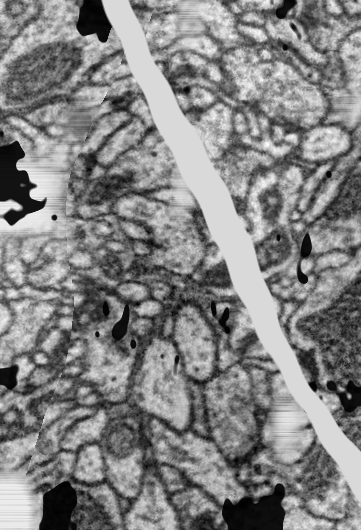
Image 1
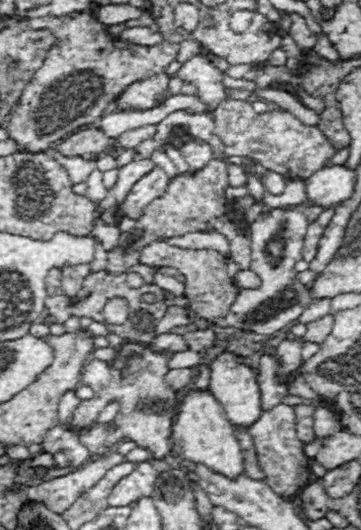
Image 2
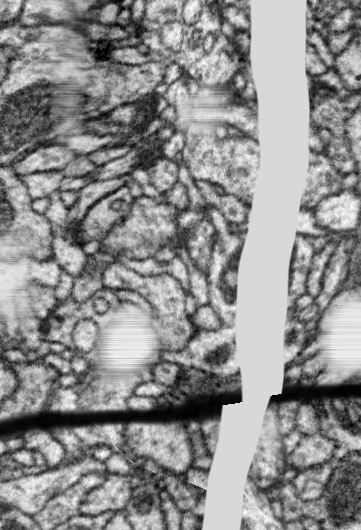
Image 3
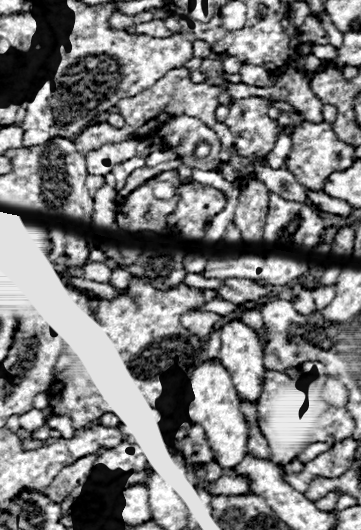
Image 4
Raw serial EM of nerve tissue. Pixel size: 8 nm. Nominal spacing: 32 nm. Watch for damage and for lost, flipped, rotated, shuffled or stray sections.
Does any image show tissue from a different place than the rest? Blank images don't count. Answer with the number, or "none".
none

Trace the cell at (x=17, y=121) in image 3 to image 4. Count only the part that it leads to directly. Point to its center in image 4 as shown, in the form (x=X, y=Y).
(x=91, y=67)

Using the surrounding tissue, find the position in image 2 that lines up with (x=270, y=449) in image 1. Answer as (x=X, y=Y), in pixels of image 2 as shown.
(x=322, y=484)

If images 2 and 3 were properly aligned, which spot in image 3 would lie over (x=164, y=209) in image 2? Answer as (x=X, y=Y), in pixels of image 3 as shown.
(x=125, y=230)

